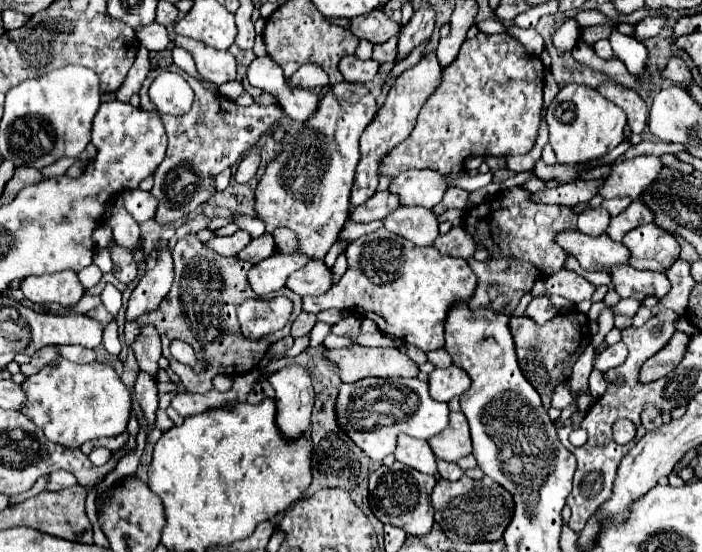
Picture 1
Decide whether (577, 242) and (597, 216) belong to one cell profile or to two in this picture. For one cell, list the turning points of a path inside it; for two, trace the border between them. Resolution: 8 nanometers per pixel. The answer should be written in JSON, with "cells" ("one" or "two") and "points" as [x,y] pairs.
{"cells":"two","points":[[577,229],[581,231],[581,233],[586,233],[592,236],[598,236],[598,234],[605,234]]}

